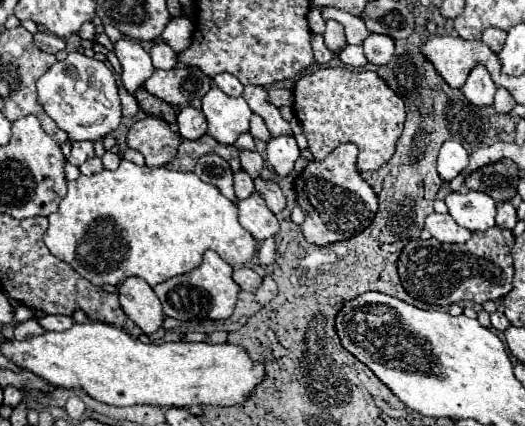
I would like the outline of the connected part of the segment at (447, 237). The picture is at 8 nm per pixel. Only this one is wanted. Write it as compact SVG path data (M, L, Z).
M442 213L428 215L424 229L428 229L430 235L440 243L464 243L472 237L468 229L460 227L450 215L442 215Z

